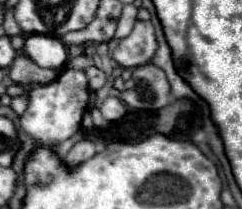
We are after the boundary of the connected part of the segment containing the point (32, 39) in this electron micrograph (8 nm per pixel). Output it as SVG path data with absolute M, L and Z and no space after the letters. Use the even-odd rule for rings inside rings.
M45 34L27 36L23 50L27 50L27 54L31 54L31 60L41 68L57 70L67 62L67 50L63 42Z

